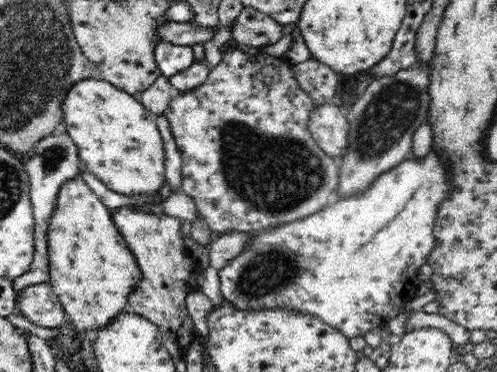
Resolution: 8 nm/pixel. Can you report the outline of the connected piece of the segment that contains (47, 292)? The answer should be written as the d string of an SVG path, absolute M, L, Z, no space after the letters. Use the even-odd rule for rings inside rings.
M48 281L23 288L16 297L16 312L43 328L57 328L67 320L61 301Z

